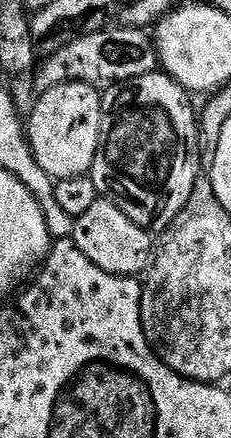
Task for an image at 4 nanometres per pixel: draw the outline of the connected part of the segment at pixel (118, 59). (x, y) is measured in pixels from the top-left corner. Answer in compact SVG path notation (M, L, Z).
M98 28L78 36L74 42L68 42L54 54L48 55L36 67L35 86L38 91L44 92L51 88L59 88L59 84L68 82L86 82L98 88L106 88L112 82L128 84L134 78L144 74L152 74L158 69L159 55L157 44L152 37L149 38L144 29L120 28L109 30Z

